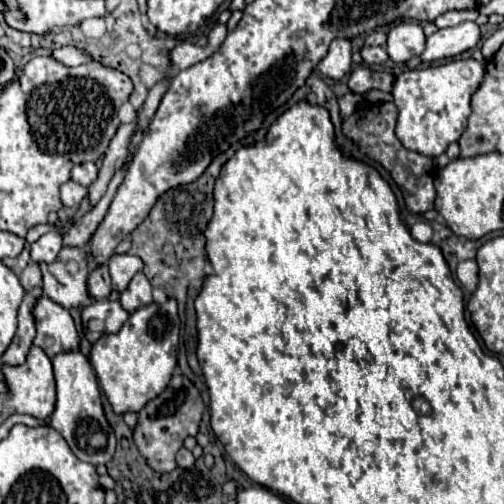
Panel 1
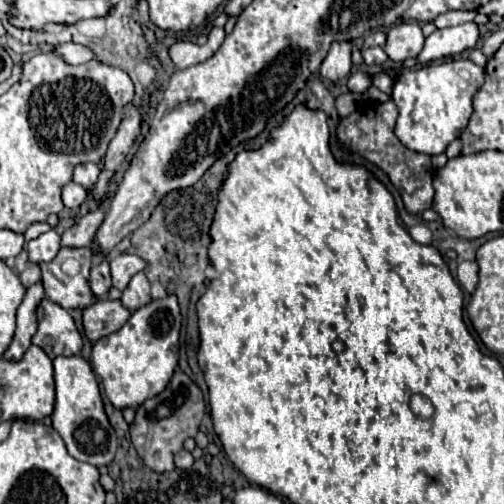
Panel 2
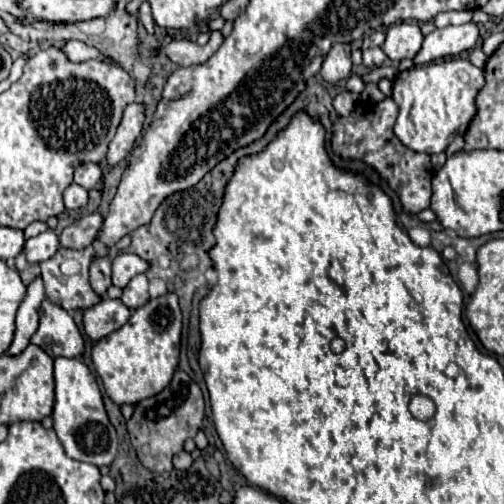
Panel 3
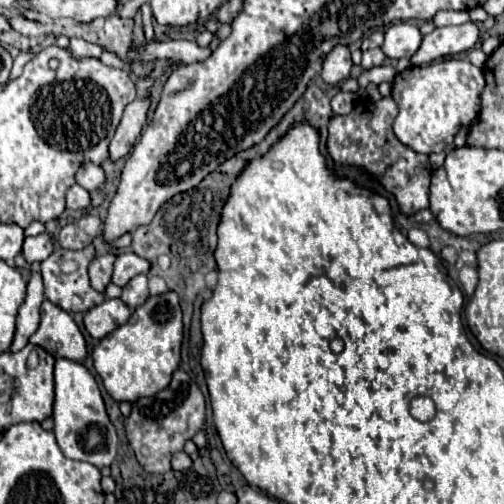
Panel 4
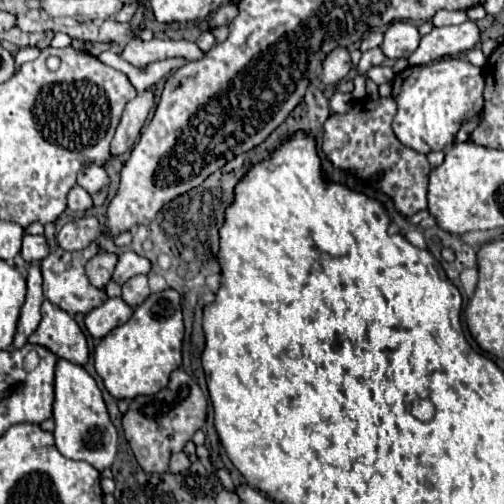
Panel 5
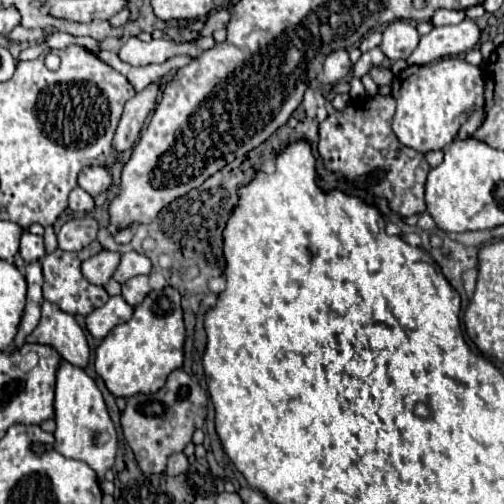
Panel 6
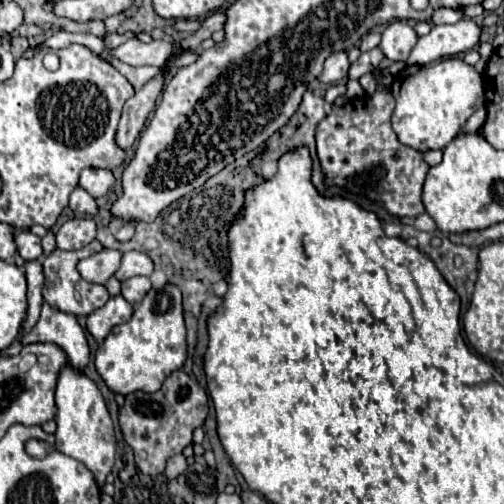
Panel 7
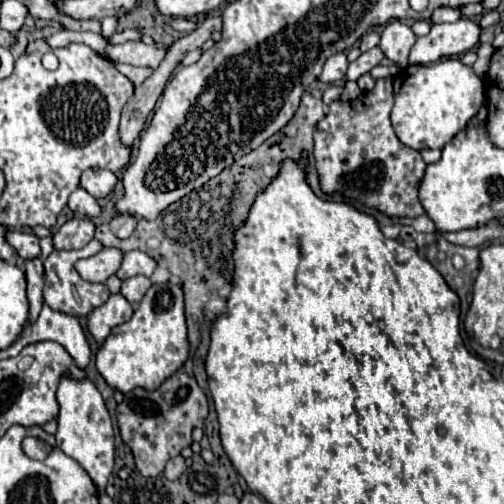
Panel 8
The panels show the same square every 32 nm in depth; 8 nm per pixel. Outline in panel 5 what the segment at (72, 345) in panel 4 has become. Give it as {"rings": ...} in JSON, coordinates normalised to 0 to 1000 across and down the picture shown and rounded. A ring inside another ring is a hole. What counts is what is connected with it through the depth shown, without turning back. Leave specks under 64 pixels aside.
{"rings":[[[95,595],[83,603],[83,635],[56,679],[87,687],[143,722],[167,726],[175,718],[175,683],[159,647],[135,619]]]}

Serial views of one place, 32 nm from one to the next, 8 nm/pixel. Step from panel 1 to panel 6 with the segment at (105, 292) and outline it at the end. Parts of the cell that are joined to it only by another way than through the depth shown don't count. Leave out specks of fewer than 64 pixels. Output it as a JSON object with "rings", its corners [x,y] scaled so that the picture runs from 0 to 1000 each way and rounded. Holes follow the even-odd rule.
{"rings":[[[202,496],[202,500],[179,508],[175,516],[167,516],[159,524],[159,536],[163,536],[163,544],[175,560],[206,567],[222,552],[234,524],[238,524],[238,504],[234,500]]]}

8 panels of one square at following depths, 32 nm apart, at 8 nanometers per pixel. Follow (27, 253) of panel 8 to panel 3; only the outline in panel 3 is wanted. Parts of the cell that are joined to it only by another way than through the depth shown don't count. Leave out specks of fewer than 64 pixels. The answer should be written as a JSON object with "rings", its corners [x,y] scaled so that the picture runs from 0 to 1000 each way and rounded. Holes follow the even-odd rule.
{"rings":[[[103,456],[75,464],[71,472],[56,472],[48,484],[48,504],[56,520],[87,520],[107,508],[115,496],[115,468]]]}

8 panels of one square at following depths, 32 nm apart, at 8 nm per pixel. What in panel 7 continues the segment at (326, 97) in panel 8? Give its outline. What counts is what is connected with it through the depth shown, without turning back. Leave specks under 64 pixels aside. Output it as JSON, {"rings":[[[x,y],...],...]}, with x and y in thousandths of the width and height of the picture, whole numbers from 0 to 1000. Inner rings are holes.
{"rings":[[[675,159],[675,163],[667,163],[667,167],[659,167],[651,179],[647,179],[647,187],[643,187],[643,198],[651,202],[651,206],[659,206],[671,190],[679,190],[687,183],[687,159]]]}

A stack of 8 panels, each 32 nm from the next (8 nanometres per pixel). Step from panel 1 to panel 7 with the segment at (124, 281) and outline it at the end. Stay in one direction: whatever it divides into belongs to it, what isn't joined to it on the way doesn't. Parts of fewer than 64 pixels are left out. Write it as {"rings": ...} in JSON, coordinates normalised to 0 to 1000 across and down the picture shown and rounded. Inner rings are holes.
{"rings":[[[262,496],[262,500],[250,500],[242,508],[242,524],[238,524],[238,532],[234,532],[234,540],[226,548],[238,560],[246,560],[246,556],[254,556],[262,548],[274,548],[274,544],[298,548],[302,536],[306,536],[306,520],[298,516],[298,508],[286,504],[286,500]]]}

